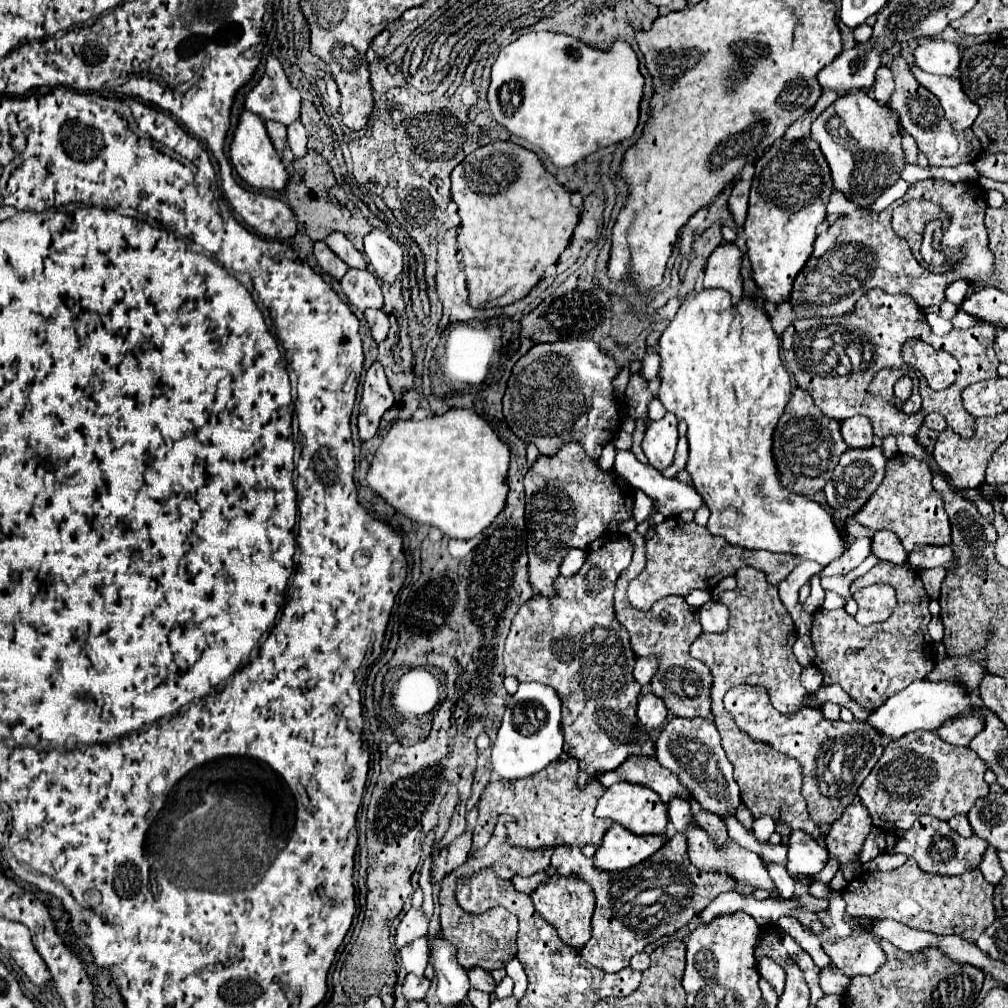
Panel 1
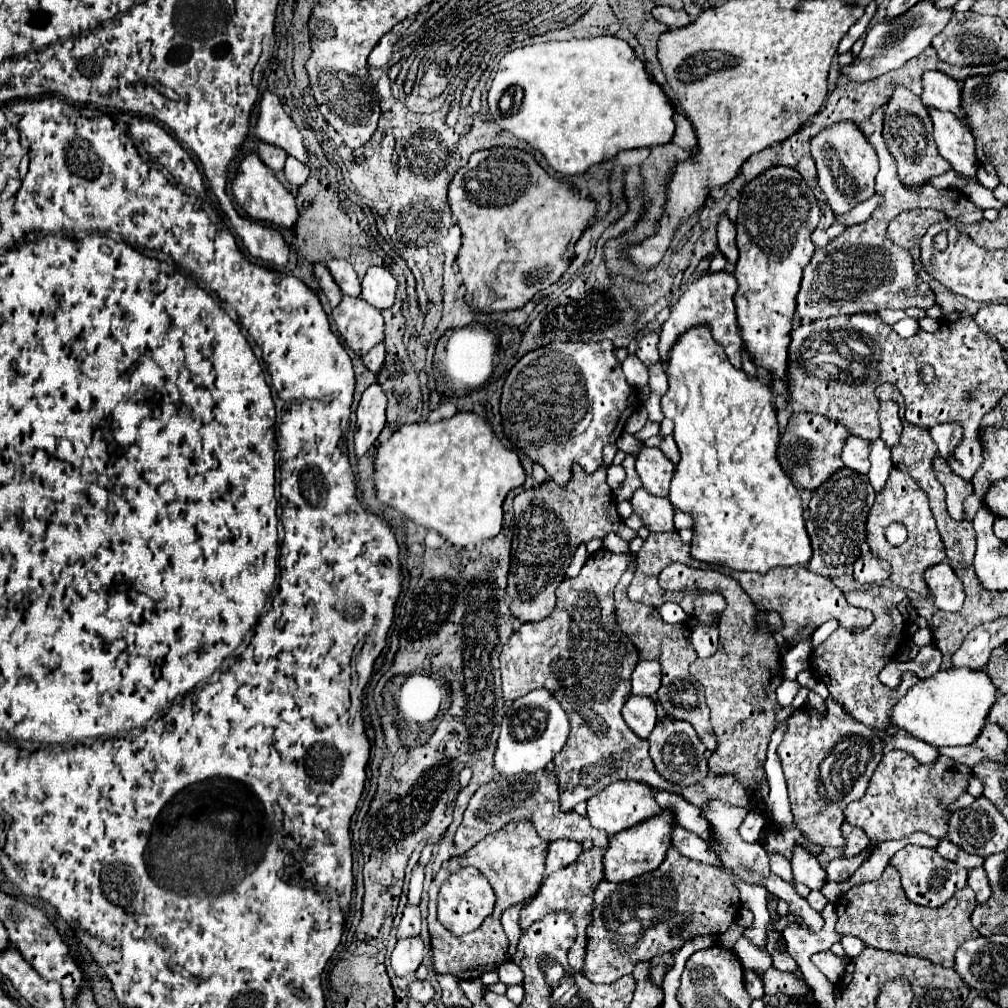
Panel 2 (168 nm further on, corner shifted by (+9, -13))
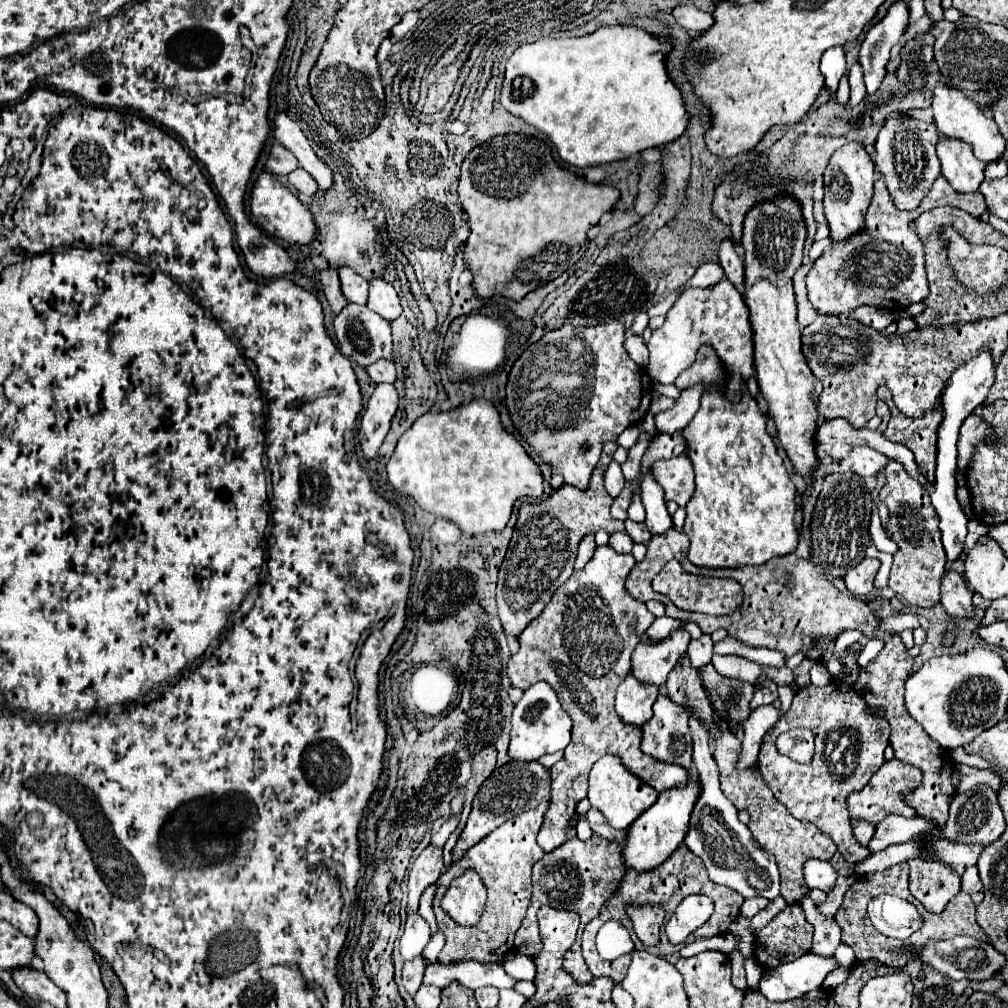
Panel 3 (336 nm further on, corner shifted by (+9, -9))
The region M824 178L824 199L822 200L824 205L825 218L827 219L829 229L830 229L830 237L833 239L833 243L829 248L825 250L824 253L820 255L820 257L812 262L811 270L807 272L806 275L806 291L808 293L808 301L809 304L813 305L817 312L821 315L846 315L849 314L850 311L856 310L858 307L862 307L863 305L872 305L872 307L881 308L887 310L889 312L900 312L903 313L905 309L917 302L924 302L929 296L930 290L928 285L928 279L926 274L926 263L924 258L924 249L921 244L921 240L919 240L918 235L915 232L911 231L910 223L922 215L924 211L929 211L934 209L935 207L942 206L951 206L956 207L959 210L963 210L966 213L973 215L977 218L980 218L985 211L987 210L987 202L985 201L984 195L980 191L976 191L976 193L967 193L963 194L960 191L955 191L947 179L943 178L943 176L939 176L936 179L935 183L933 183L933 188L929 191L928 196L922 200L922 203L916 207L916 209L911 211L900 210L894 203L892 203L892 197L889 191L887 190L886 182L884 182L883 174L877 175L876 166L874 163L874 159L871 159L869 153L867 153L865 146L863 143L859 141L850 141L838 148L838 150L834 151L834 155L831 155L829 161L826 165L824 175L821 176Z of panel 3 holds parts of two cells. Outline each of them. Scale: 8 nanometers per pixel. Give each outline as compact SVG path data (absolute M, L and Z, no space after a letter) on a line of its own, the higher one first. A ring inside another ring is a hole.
M850 141L834 151L826 165L824 175L824 205L830 237L834 242L850 238L861 232L864 226L864 215L874 194L874 182L877 170L874 159L871 159L863 143Z
M883 174L877 175L862 231L833 242L812 262L811 270L806 275L809 304L821 315L846 315L863 305L903 313L912 304L924 302L930 293L924 249L918 235L911 231L910 223L924 211L942 206L956 207L977 218L988 211L987 202L980 191L967 194L955 191L943 176L936 179L932 190L916 209L900 210L892 203Z

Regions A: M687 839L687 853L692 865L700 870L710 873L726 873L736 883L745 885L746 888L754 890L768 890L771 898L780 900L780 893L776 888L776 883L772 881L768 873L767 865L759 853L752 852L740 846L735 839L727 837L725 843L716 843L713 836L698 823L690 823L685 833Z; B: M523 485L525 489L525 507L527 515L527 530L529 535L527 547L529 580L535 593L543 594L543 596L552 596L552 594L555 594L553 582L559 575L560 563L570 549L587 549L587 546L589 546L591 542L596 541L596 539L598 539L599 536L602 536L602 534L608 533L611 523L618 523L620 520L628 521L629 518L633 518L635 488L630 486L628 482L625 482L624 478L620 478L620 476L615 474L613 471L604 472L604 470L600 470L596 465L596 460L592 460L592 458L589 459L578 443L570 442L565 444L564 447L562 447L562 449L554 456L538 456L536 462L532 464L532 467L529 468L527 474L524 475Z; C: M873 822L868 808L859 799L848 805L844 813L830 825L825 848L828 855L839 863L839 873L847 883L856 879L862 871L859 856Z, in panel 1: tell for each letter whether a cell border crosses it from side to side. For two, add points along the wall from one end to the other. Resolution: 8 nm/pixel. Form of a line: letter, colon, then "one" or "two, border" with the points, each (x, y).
A: one
B: one
C: one

